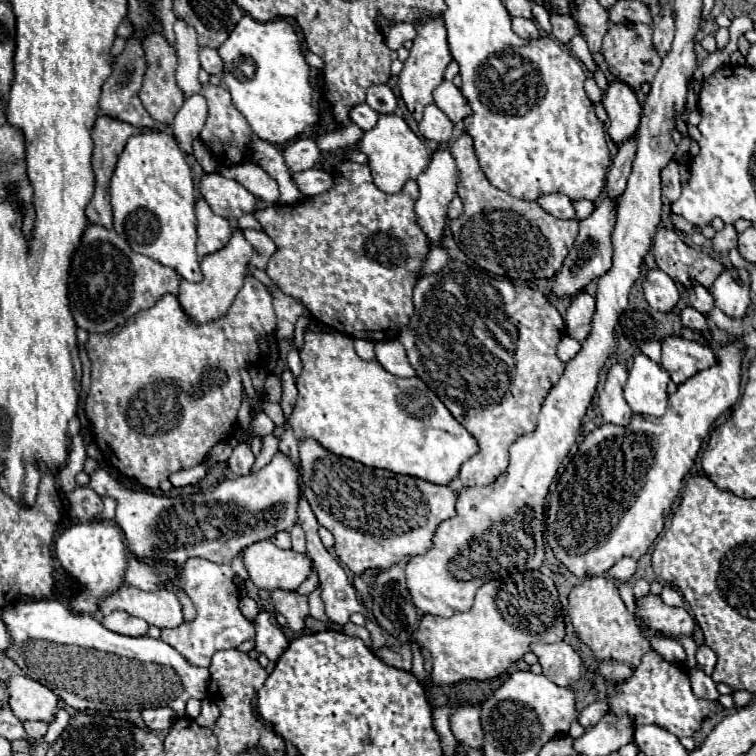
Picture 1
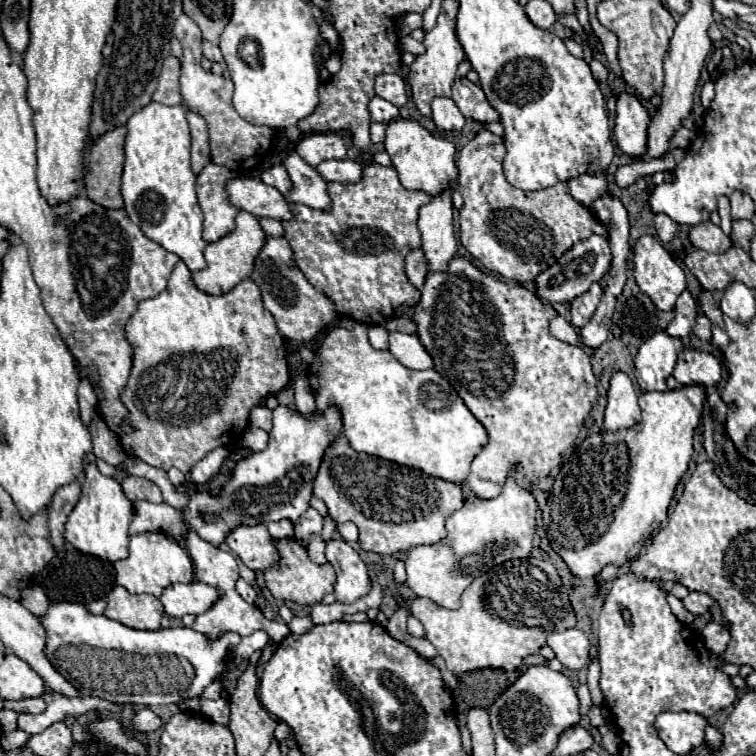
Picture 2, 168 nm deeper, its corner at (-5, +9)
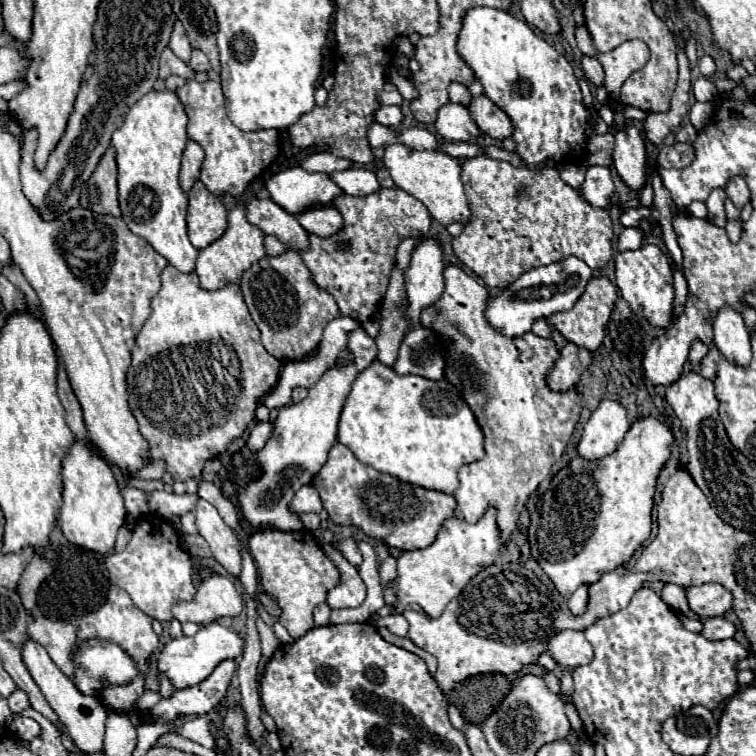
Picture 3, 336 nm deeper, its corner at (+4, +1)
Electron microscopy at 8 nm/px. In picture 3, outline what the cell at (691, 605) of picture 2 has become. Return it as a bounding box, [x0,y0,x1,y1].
[687,583,733,617]

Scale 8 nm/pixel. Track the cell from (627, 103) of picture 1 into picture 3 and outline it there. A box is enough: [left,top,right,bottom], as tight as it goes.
[613,125,647,191]

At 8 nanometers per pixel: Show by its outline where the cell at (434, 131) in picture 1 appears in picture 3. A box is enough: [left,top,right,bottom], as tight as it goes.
[435,103,481,143]

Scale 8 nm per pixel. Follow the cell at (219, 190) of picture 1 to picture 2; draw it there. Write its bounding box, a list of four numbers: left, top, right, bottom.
[226,177,292,219]

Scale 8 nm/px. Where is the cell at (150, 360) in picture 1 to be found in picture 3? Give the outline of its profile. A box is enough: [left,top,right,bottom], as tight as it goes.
[127,265,281,481]

